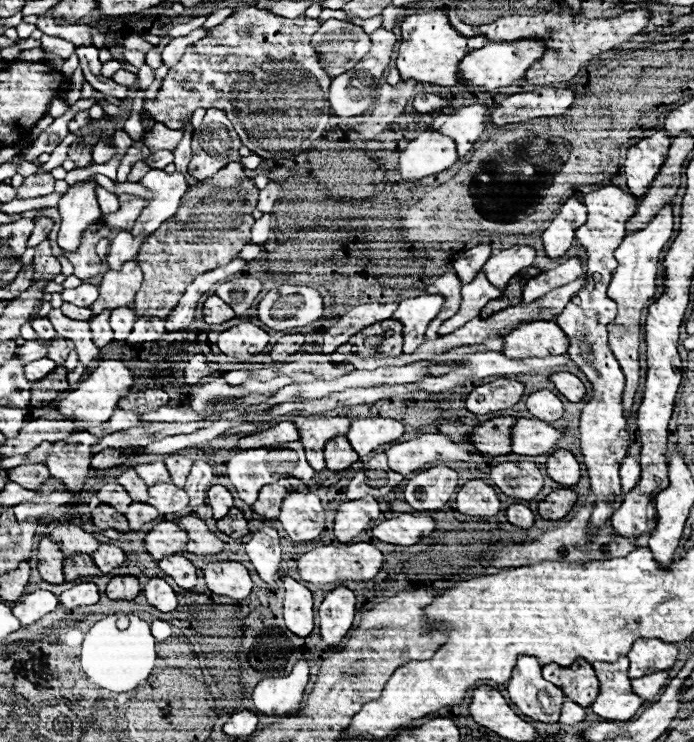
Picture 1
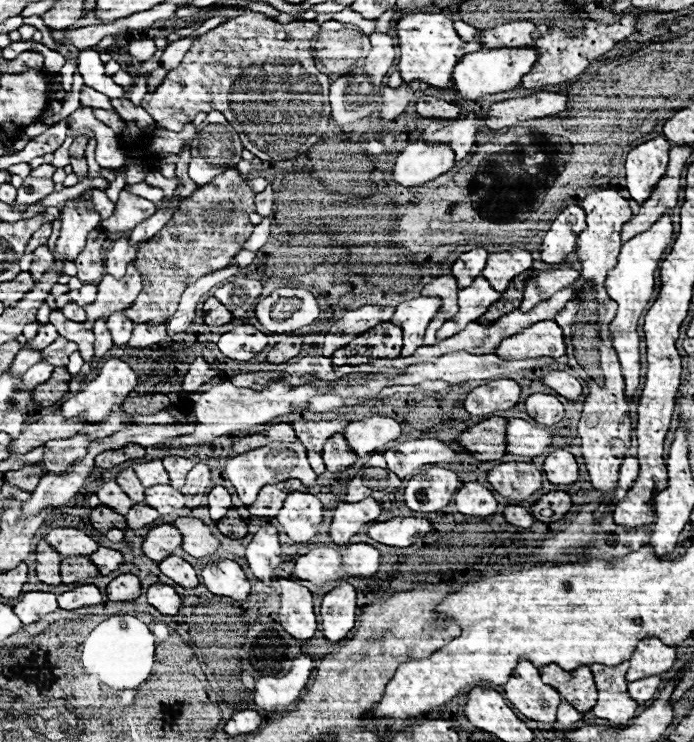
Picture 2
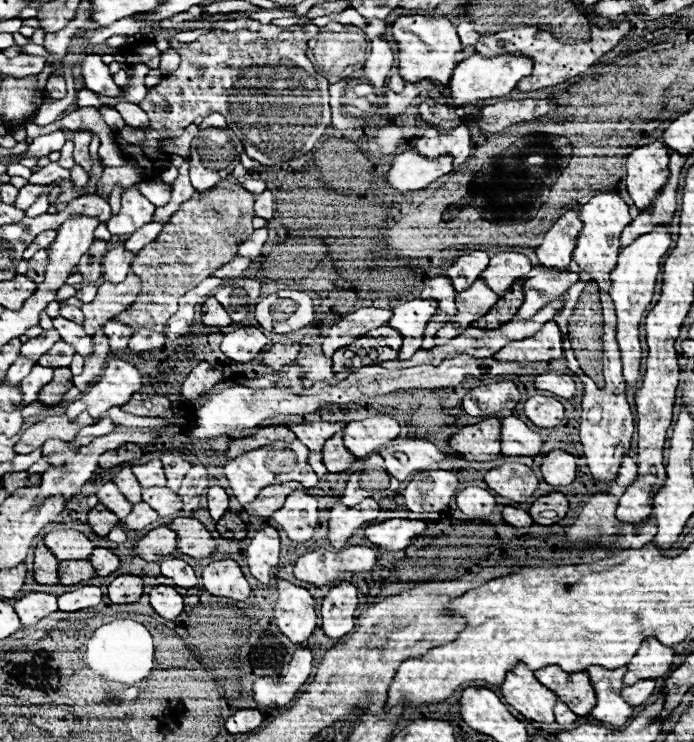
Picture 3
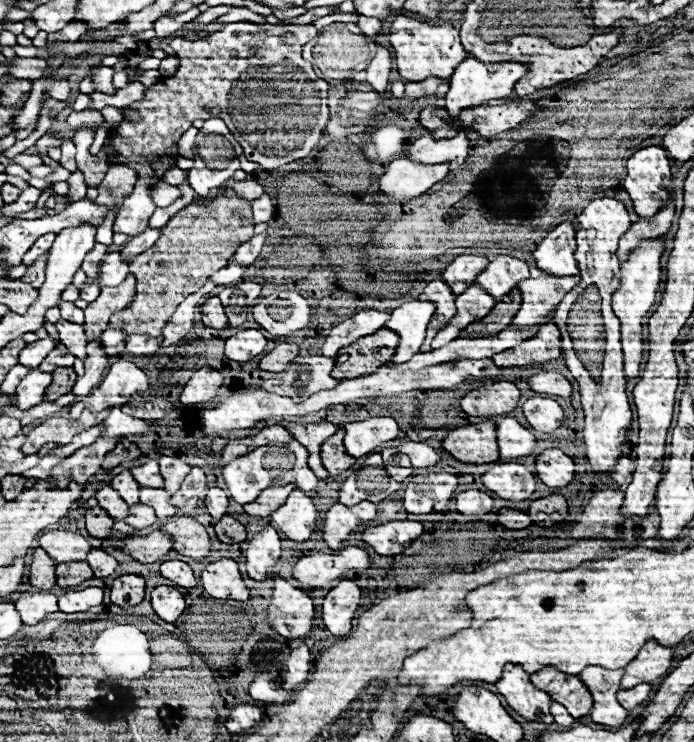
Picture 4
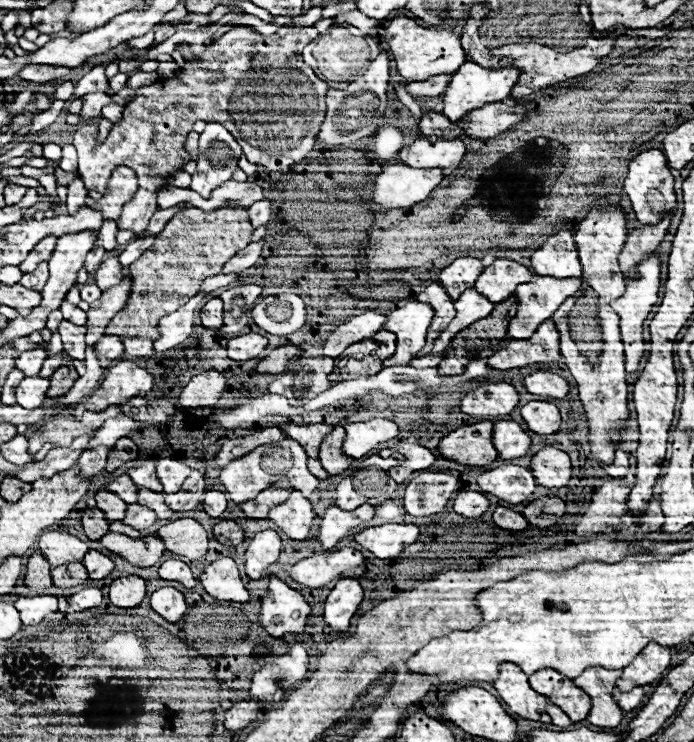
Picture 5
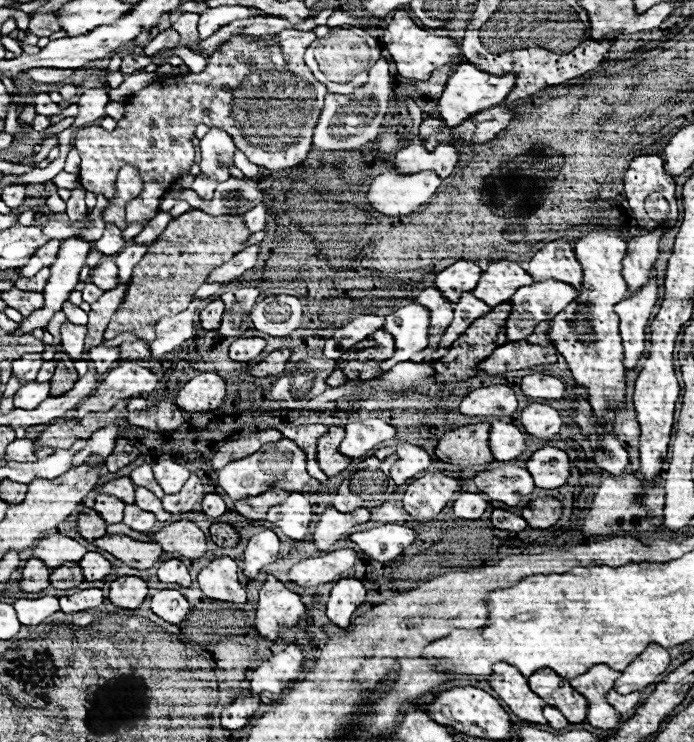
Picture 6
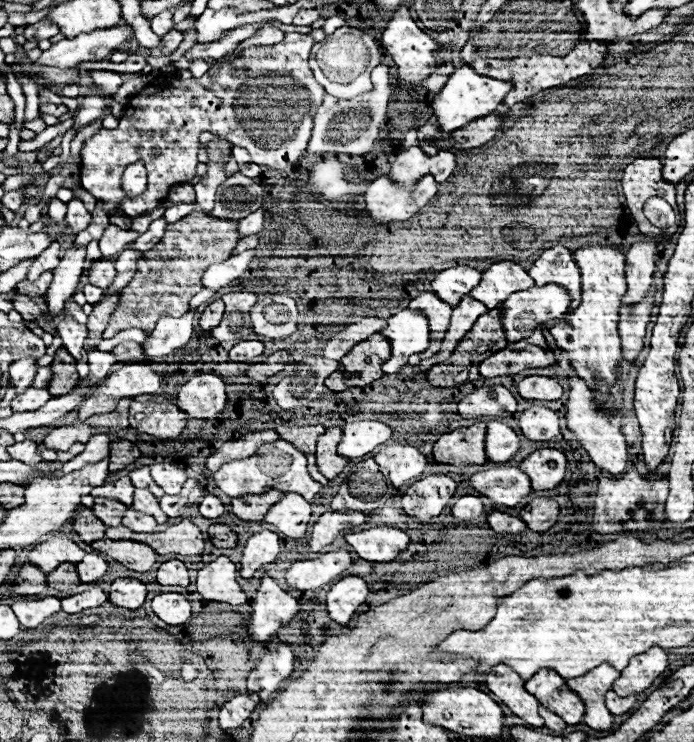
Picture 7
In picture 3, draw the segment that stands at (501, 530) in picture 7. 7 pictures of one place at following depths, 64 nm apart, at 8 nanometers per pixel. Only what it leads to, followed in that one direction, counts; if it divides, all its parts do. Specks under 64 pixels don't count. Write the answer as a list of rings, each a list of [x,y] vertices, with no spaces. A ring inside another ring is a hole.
[[[504,506],[502,508],[502,520],[506,524],[510,524],[510,526],[516,526],[516,528],[520,528],[520,526],[532,526],[534,524],[532,518],[530,518],[530,514],[526,510],[520,510],[520,508],[514,508],[514,506]]]

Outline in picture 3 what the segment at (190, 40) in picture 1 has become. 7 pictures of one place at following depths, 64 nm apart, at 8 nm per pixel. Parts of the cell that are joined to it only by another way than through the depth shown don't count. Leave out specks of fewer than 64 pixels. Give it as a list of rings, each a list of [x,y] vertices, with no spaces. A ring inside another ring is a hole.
[[[166,50],[162,56],[160,56],[160,72],[164,74],[164,76],[168,76],[170,72],[174,72],[176,68],[178,68],[178,64],[180,64],[180,56],[178,56],[178,52],[176,50]]]

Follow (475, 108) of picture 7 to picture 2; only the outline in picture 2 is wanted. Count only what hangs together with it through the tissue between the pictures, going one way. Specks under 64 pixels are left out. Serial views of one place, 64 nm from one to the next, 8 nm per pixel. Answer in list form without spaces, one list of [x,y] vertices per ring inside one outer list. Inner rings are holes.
[[[496,48],[496,50],[478,50],[466,54],[454,68],[454,92],[460,100],[480,100],[486,94],[500,94],[520,86],[522,76],[530,72],[536,62],[536,52],[532,48]]]

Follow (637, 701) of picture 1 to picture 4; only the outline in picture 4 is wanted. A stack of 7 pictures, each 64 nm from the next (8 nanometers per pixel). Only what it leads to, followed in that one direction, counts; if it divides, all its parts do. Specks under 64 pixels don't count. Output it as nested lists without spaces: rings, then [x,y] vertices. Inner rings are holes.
[[[588,666],[578,676],[594,698],[594,708],[590,712],[592,722],[606,726],[620,726],[628,714],[616,700],[616,692],[620,690],[622,668],[606,670],[600,666]]]

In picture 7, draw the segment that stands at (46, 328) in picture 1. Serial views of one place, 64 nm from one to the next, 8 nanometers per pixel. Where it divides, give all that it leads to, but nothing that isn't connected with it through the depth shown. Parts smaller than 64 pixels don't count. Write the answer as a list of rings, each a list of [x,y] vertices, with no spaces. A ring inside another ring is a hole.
[[[22,358],[10,366],[10,382],[16,388],[16,394],[22,394],[34,380],[34,372],[38,366],[34,364],[34,358]]]

